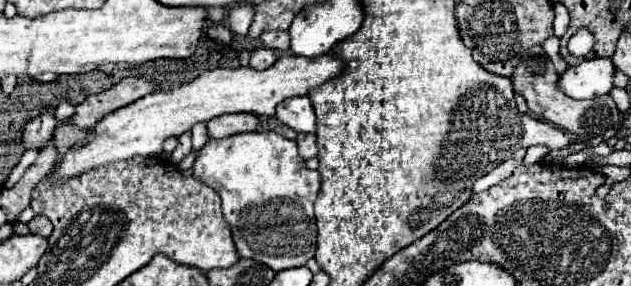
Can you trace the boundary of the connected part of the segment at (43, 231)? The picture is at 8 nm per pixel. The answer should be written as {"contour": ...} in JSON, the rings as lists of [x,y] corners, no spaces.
{"contour":[[[41,214],[33,216],[33,220],[31,220],[27,226],[29,226],[29,232],[31,232],[31,234],[43,236],[43,238],[47,238],[47,236],[51,234],[51,230],[53,230],[51,220],[49,220],[47,216],[41,216]]]}

